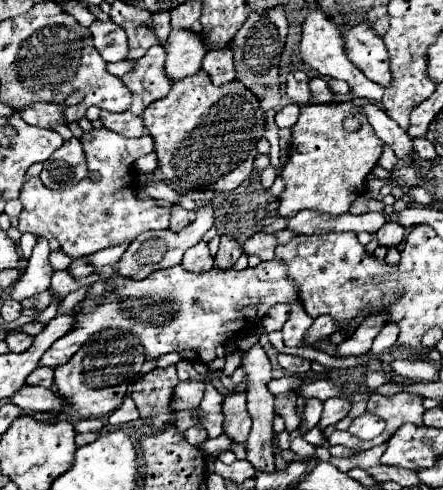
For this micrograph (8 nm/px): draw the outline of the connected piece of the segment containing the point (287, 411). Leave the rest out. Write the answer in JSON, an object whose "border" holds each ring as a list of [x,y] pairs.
{"border":[[[294,392],[278,394],[274,398],[274,410],[284,418],[288,432],[294,432],[298,428],[298,424],[300,424],[300,418],[298,418],[294,406],[296,406],[296,394]]]}

